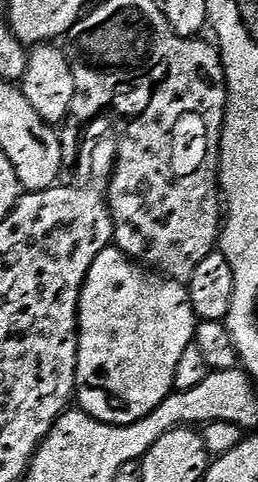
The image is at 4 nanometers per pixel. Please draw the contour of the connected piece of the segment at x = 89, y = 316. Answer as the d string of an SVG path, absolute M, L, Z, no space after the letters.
M117 247L102 249L93 259L79 293L79 354L75 364L78 408L106 425L132 425L149 415L175 389L177 363L181 363L185 347L194 342L196 324L186 284L152 275Z

